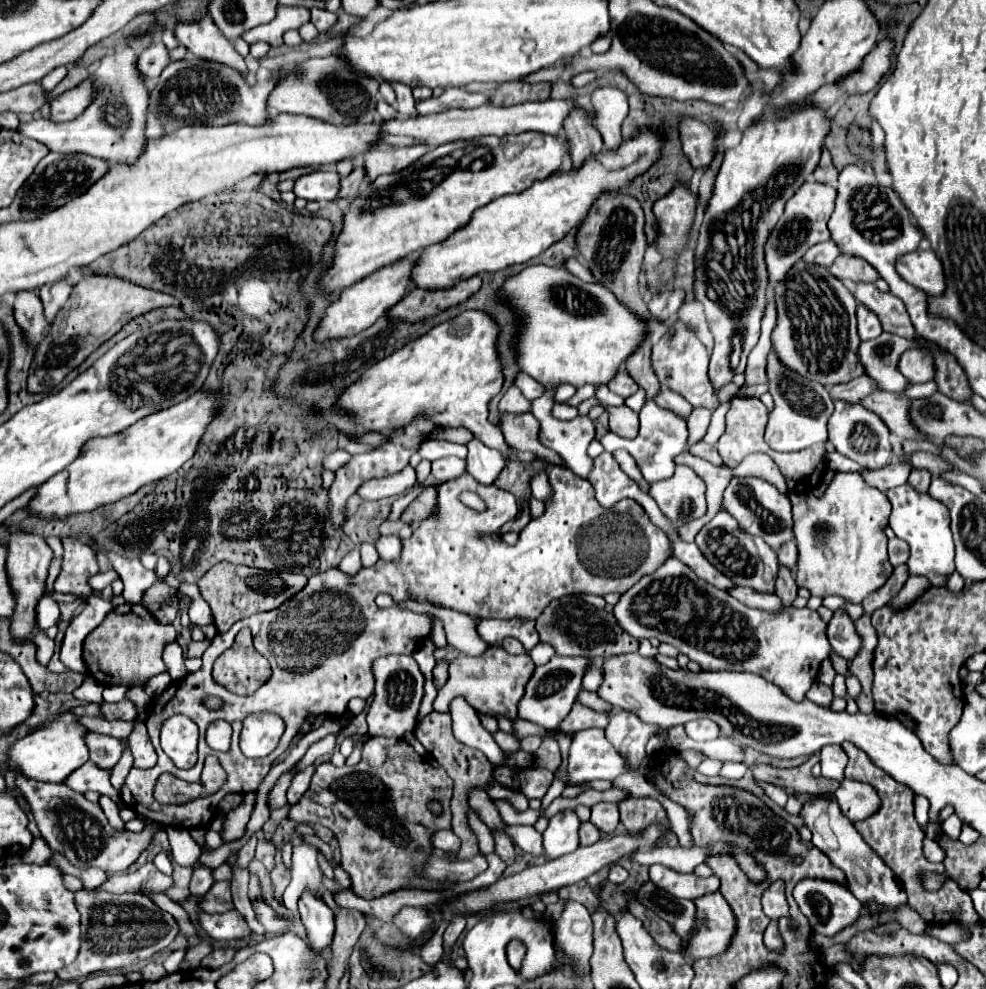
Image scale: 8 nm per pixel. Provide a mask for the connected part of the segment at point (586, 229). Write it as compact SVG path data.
M620 192L600 194L576 232L576 246L592 276L610 292L614 292L620 302L628 304L636 316L644 316L644 320L648 320L650 312L646 308L642 286L638 282L642 258L648 248L644 236L644 212L640 208L640 202L634 196Z

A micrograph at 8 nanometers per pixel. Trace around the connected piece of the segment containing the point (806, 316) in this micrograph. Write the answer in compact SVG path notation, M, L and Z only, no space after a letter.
M798 260L788 276L776 284L776 308L778 324L772 332L772 348L788 368L822 386L842 384L864 374L860 360L856 360L856 348L860 344L856 330L856 300L828 268Z

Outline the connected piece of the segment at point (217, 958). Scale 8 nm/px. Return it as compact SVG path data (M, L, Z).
M216 949L202 960L201 966L209 969L217 969L224 963L230 962L235 953L234 949L226 949L225 951L223 949L222 952L221 949Z

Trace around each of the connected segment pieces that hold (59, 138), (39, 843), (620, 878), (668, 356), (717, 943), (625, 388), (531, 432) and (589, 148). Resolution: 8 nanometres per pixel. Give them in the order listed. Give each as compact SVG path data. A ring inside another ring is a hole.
M130 46L116 48L114 54L108 54L98 60L96 70L92 72L92 80L100 84L100 96L92 96L92 104L72 122L26 122L18 126L18 132L46 144L52 152L74 154L84 152L108 162L132 164L140 152L144 152L146 144L146 108L148 108L148 84L144 84L144 76L136 72L136 54Z
M36 836L30 850L20 854L20 856L12 856L6 860L6 864L12 864L12 862L40 862L40 864L48 864L52 856L52 850L50 846L46 844L46 840L42 836Z
M612 864L612 868L608 870L608 880L614 884L622 884L626 878L628 878L628 872L620 864Z
M676 318L672 322L672 328L676 328L676 332L672 334L672 340L668 340L668 336L662 336L658 340L658 344L652 346L652 368L654 368L662 388L670 388L670 390L678 392L692 406L706 406L710 410L718 408L720 402L716 398L714 386L708 380L708 360L710 360L710 354L708 354L706 346L696 338L694 328L690 328L680 318Z
M720 892L696 898L696 912L702 924L684 954L686 962L690 964L698 958L720 956L720 952L732 944L732 936L736 934L732 908L728 908Z
M618 374L618 376L614 376L614 378L608 382L608 388L610 388L614 394L618 394L618 396L628 398L628 396L632 396L632 394L638 390L638 384L636 384L628 374Z
M524 412L524 414L508 414L508 416L500 416L500 428L502 428L502 434L506 438L506 444L516 448L516 450L522 450L522 452L534 452L538 458L544 458L548 464L564 464L560 460L560 456L556 456L556 452L544 448L540 442L538 442L538 420L530 414L530 412Z
M576 110L564 120L564 134L568 140L568 154L572 158L572 168L580 168L588 156L602 152L600 132L586 120L584 112Z

